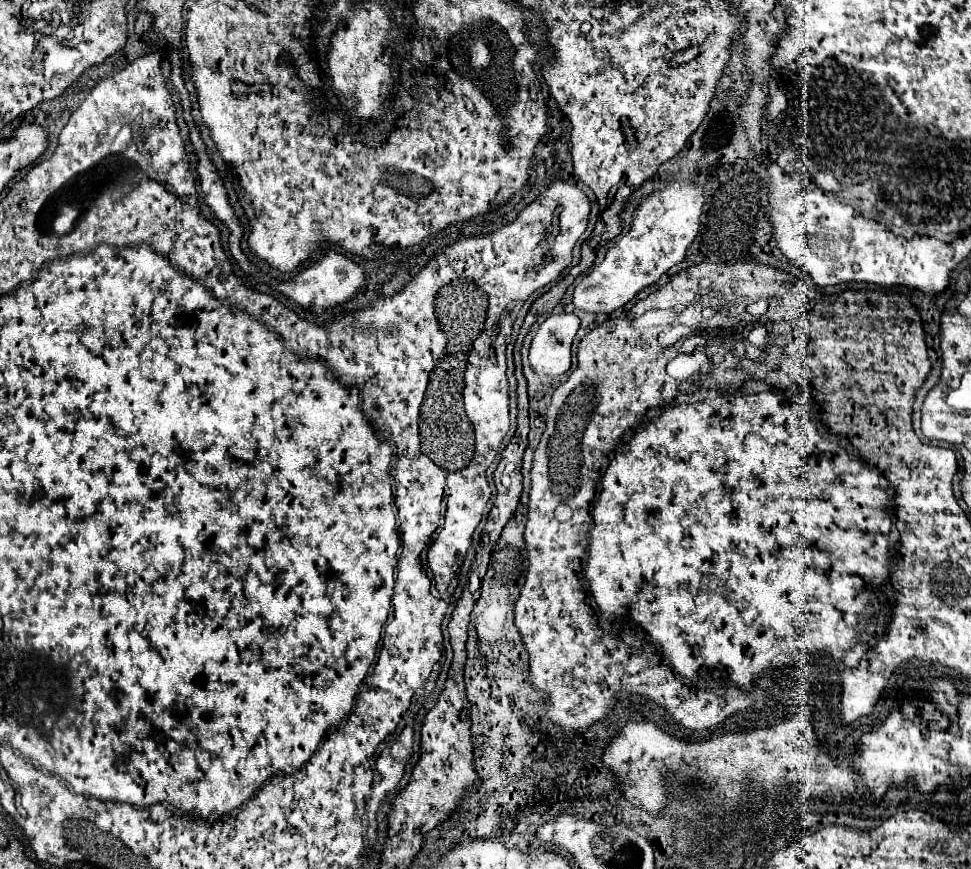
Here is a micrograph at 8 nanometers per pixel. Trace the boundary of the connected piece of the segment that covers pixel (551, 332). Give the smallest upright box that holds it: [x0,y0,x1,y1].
[530,314,580,376]

